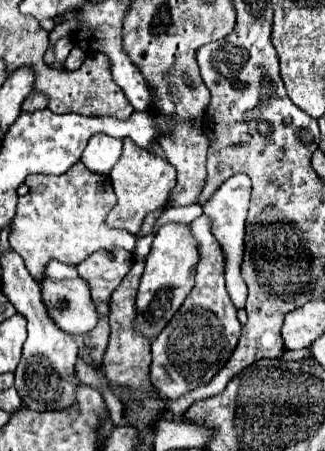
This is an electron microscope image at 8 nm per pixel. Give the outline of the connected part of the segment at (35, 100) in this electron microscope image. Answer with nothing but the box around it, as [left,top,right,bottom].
[21,92,47,112]

